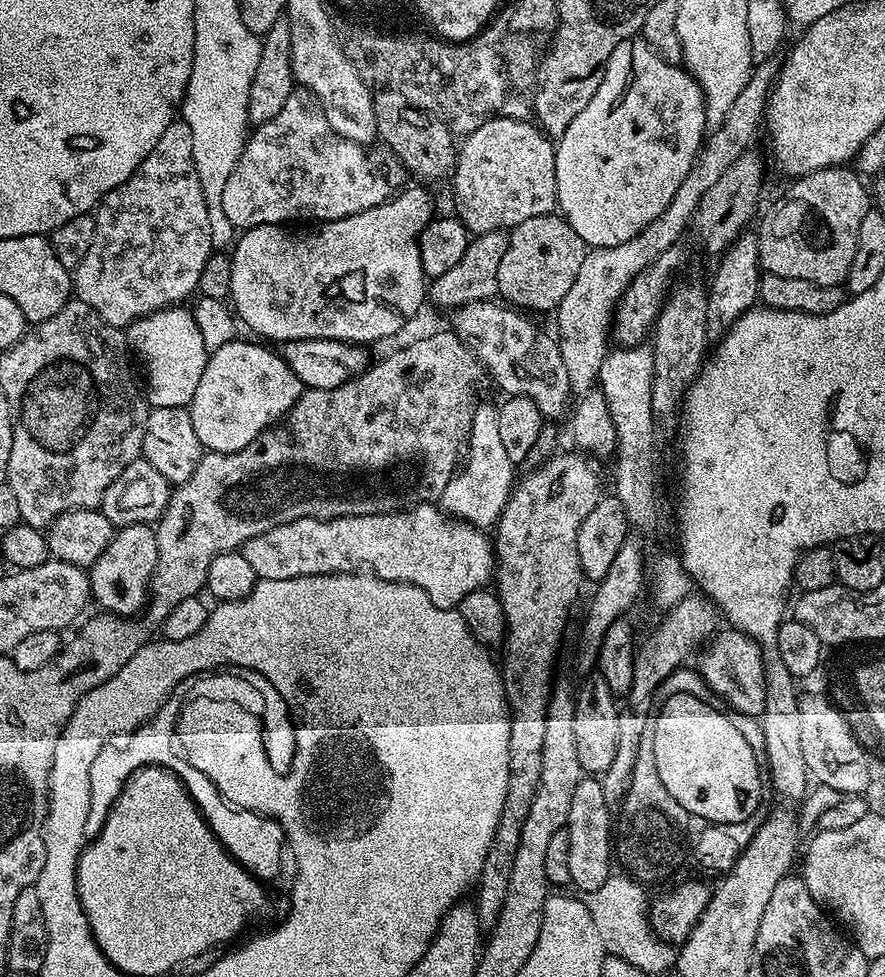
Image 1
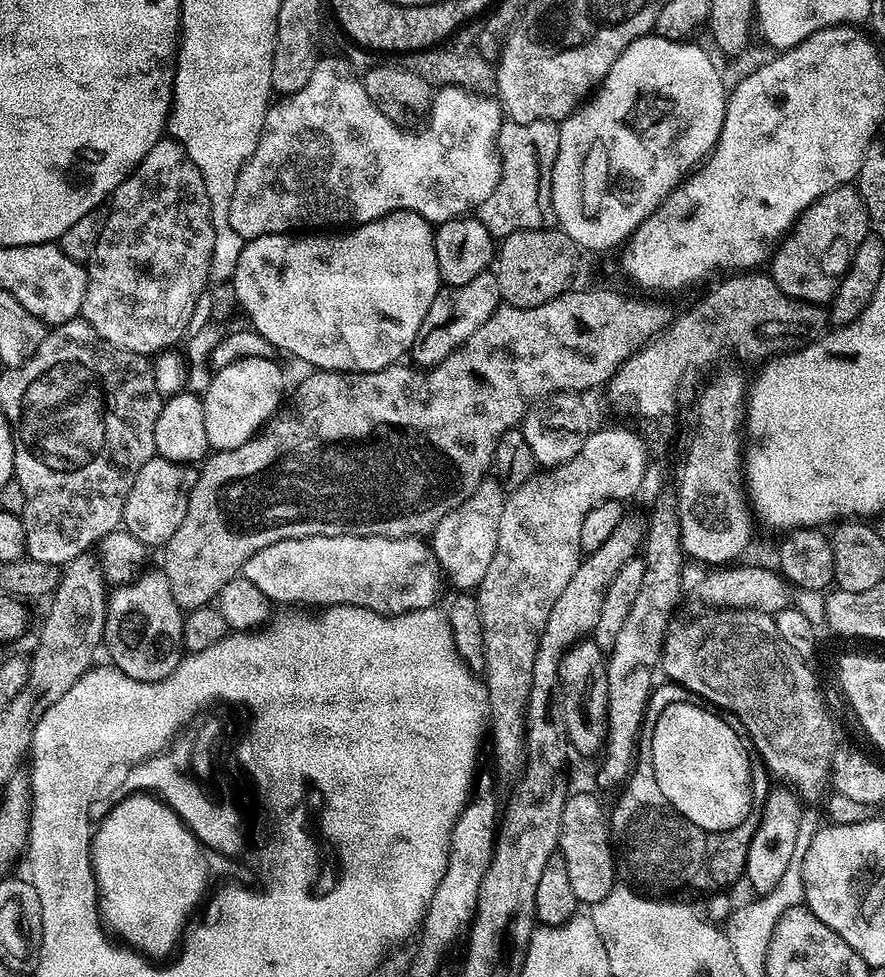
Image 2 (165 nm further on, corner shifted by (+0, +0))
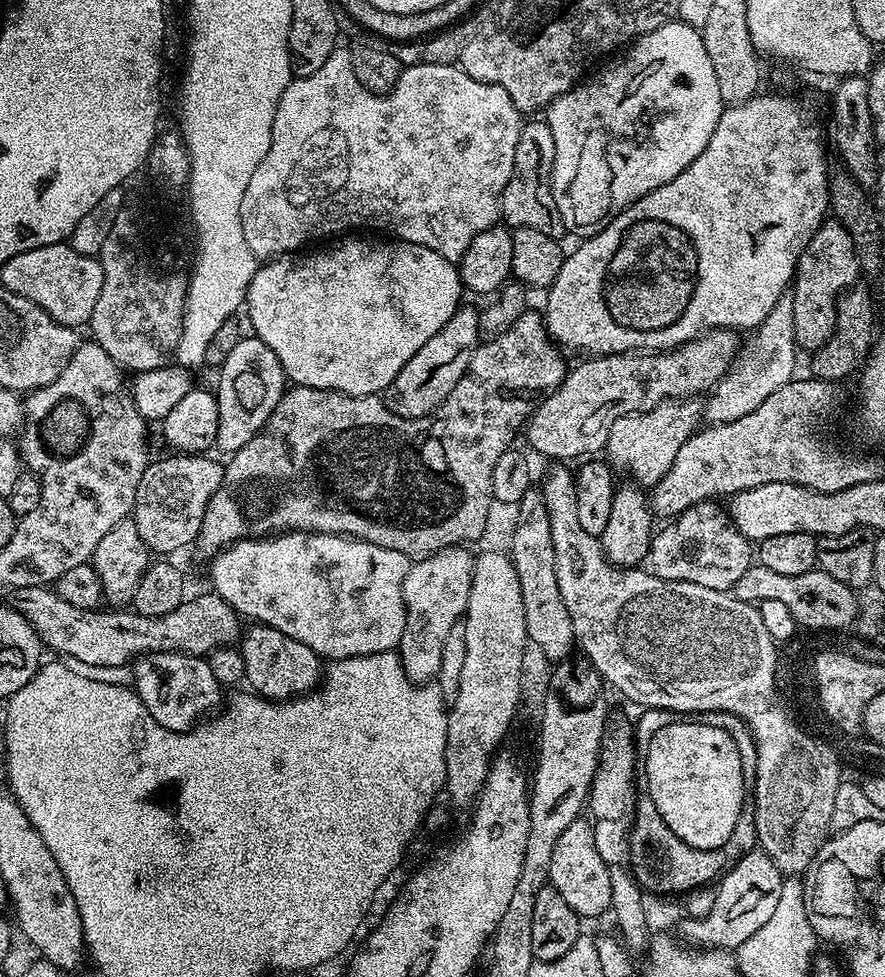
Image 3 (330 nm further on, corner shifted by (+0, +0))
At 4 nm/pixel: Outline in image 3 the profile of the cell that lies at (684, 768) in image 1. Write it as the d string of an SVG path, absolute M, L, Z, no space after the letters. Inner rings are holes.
M699 722L668 724L665 728L658 729L648 744L648 753L645 756L643 753L642 776L643 779L644 776L648 779L646 790L650 798L654 798L654 806L658 806L658 814L662 814L666 826L674 830L674 834L682 838L682 842L698 850L723 849L738 823L744 794L742 758L738 758L734 738L730 738L726 730L718 730L718 726Z

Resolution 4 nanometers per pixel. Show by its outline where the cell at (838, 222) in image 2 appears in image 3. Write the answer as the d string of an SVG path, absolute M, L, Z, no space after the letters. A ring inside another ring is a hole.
M832 218L820 225L820 229L810 238L796 264L794 283L790 288L794 306L794 330L796 343L801 349L823 348L836 331L836 303L840 294L857 279L858 261L856 243L847 228L839 220Z

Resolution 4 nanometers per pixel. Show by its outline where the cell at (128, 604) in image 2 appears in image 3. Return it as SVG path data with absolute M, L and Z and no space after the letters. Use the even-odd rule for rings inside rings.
M149 652L139 657L131 669L136 695L146 710L150 710L154 722L171 732L186 732L196 727L213 711L211 708L216 703L221 703L222 686L214 674L210 674L205 657L192 656L188 652Z

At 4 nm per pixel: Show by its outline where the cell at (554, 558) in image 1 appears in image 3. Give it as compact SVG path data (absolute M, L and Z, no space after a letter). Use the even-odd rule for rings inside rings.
M699 399L666 400L654 406L649 412L636 412L626 418L618 418L610 426L606 445L606 460L613 469L621 468L633 476L639 487L650 490L674 466L678 450L697 431L702 420L702 404Z

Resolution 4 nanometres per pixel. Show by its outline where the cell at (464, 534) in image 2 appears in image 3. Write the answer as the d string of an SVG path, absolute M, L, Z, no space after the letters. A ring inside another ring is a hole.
M453 546L435 552L432 556L417 559L406 574L406 626L400 639L398 655L413 682L431 681L428 679L431 676L433 679L439 673L446 637L455 624L461 623L464 613L468 611L474 556L466 549L464 546Z

